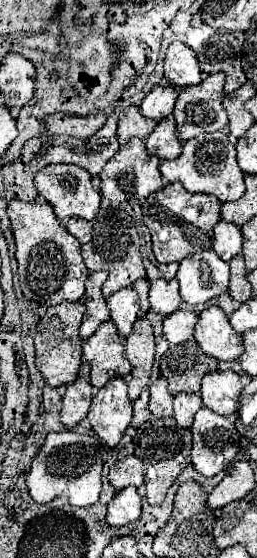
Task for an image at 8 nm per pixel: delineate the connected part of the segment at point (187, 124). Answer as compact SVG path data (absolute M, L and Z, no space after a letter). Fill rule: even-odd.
M208 74L200 84L182 88L174 118L178 126L178 138L188 140L202 132L222 130L226 126L226 110L222 106L224 74Z

